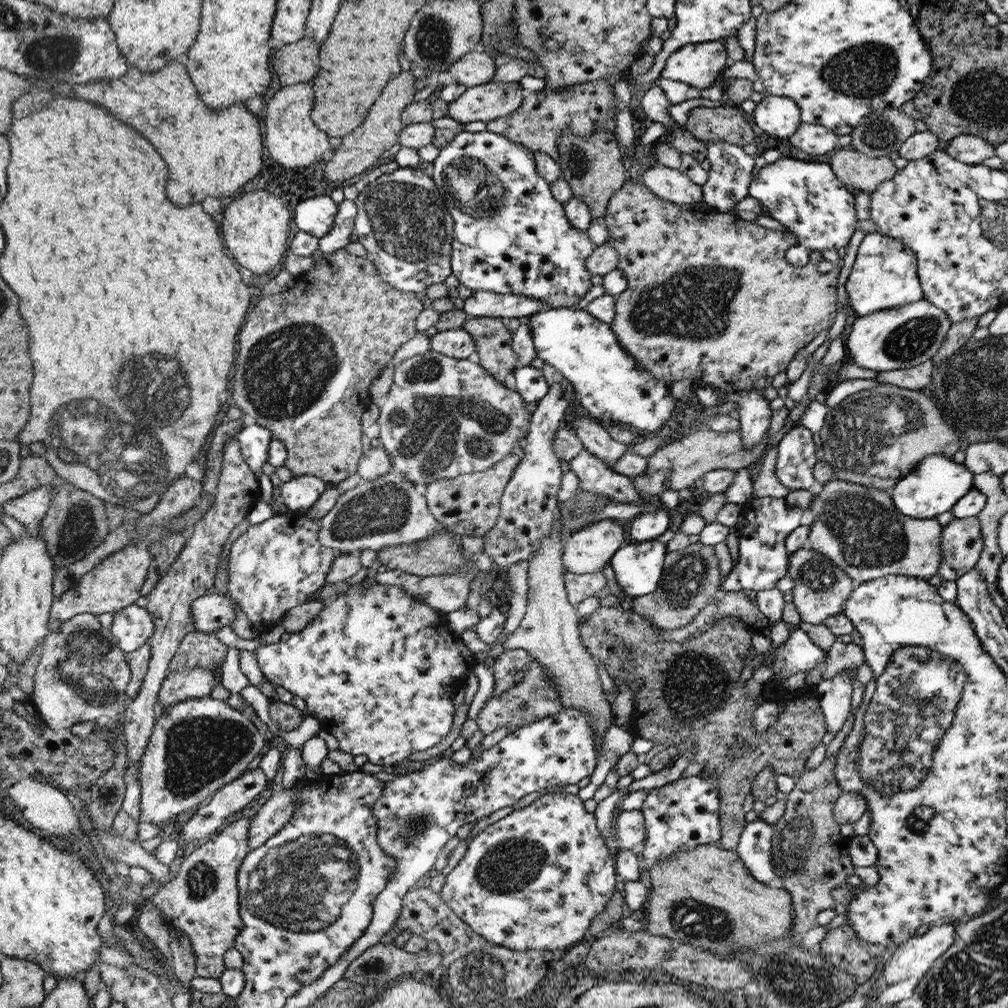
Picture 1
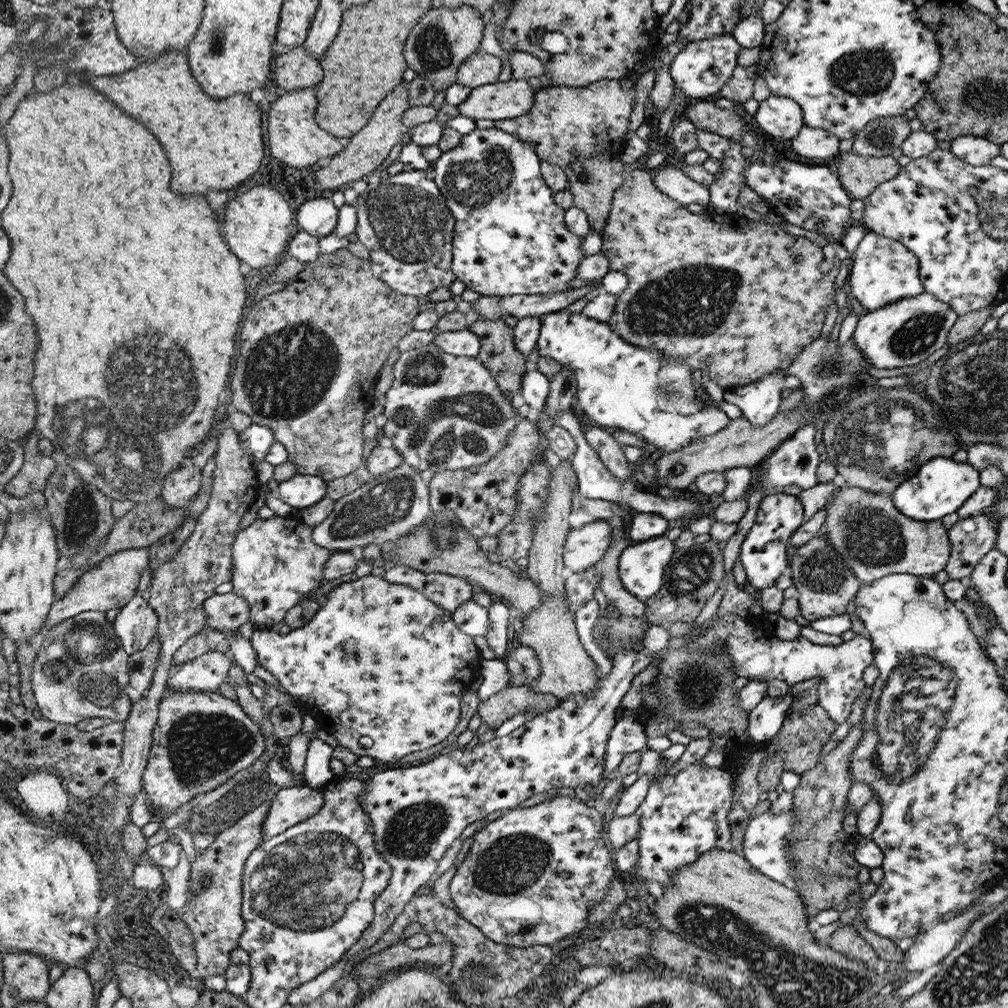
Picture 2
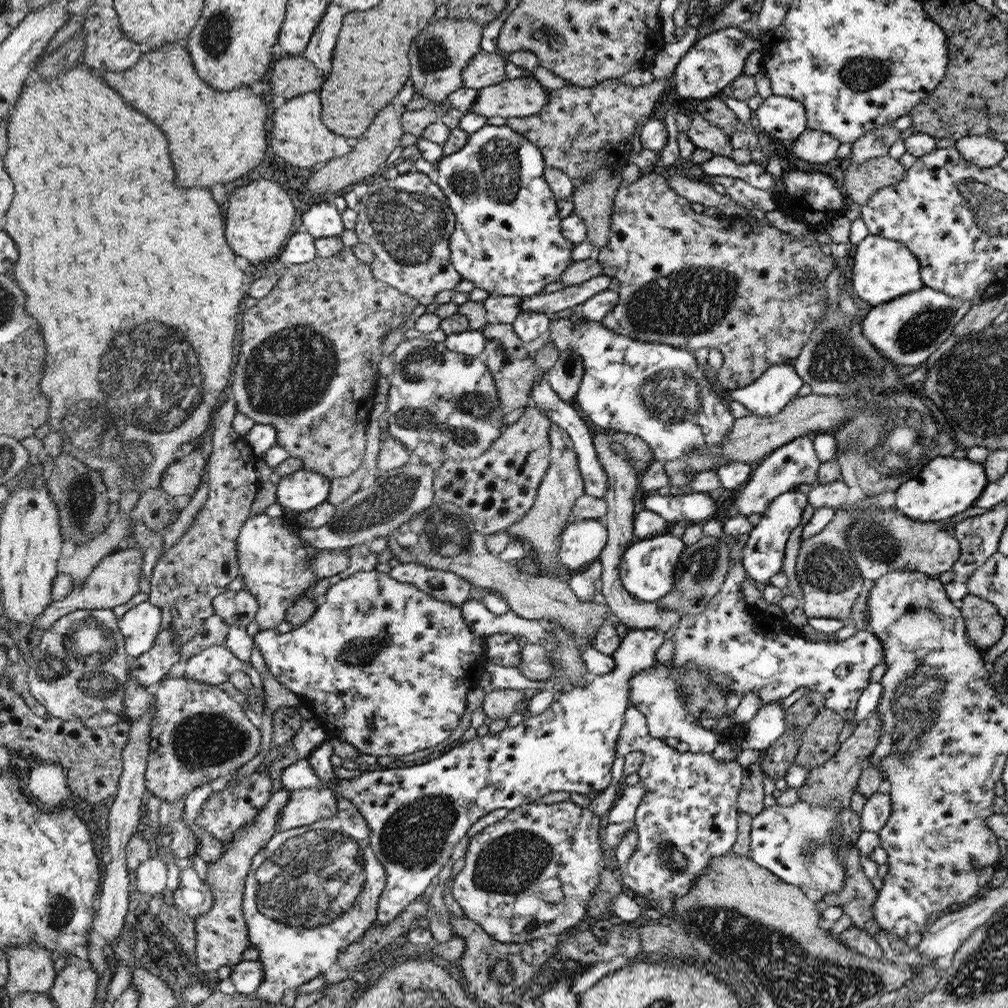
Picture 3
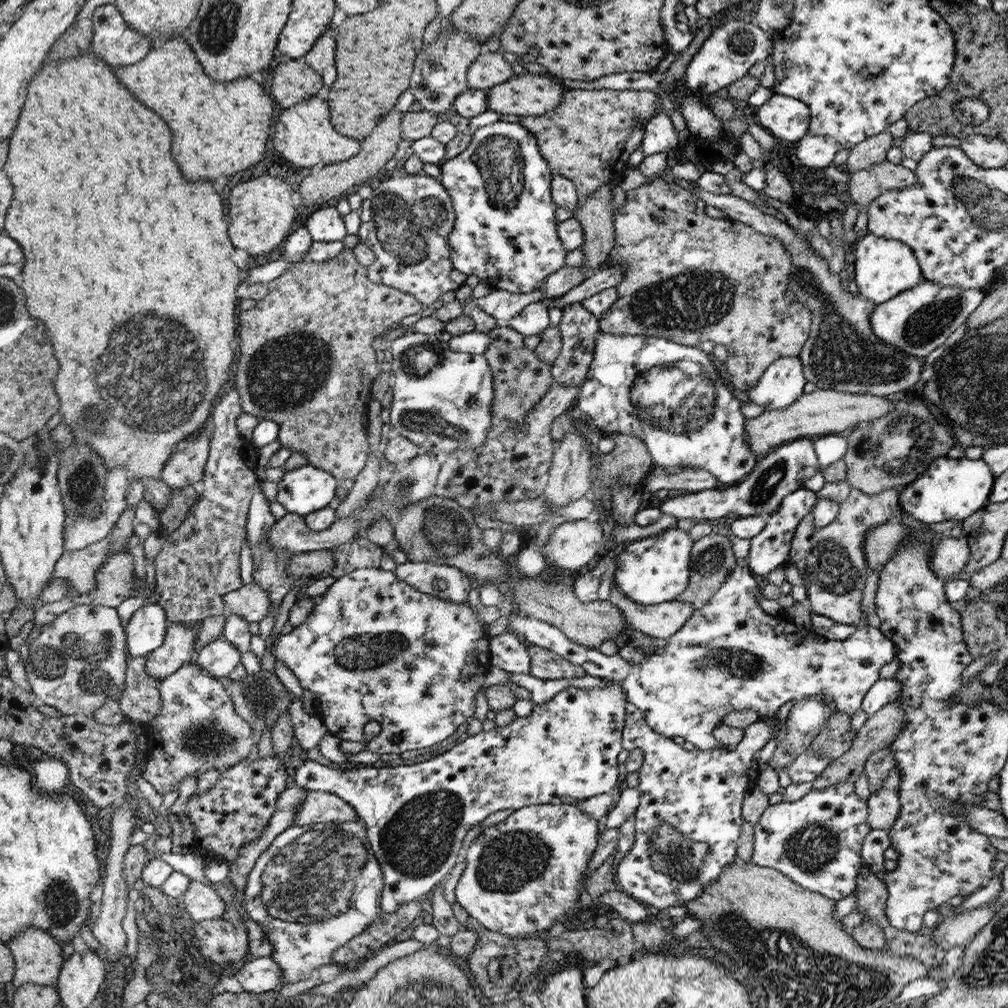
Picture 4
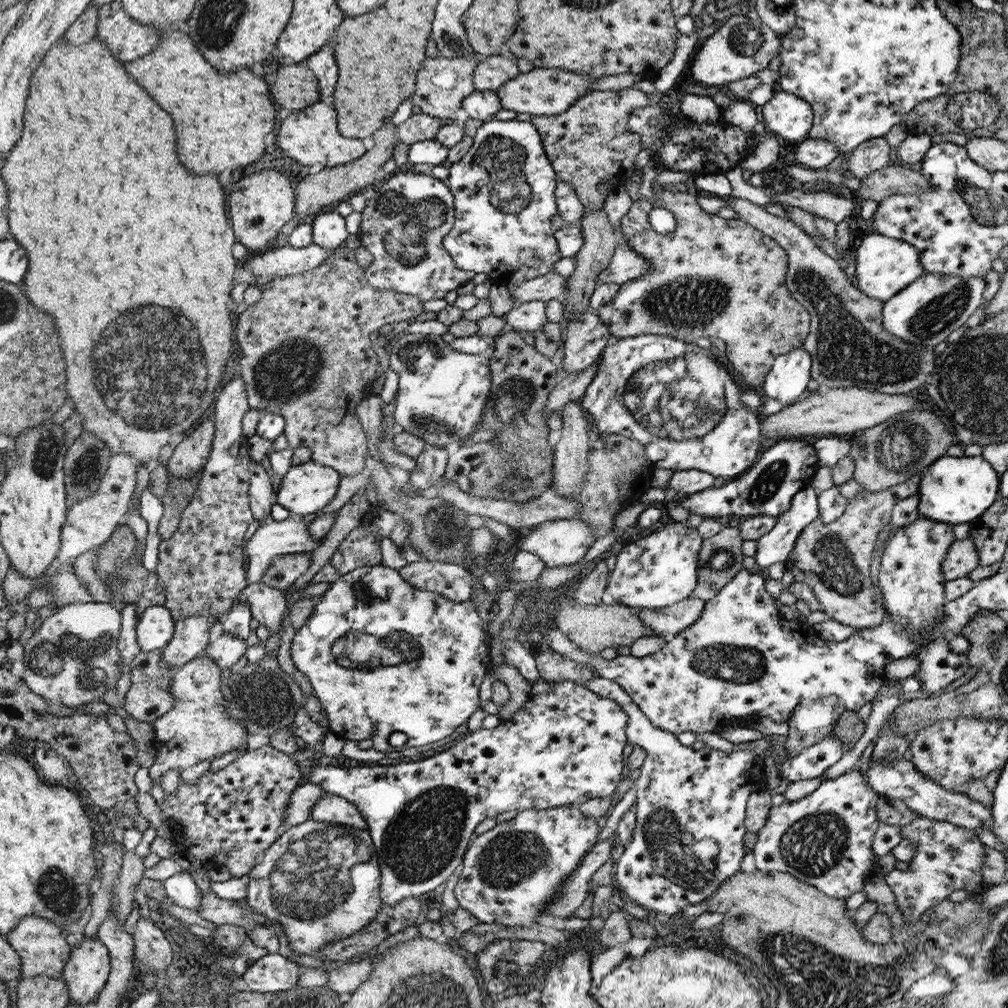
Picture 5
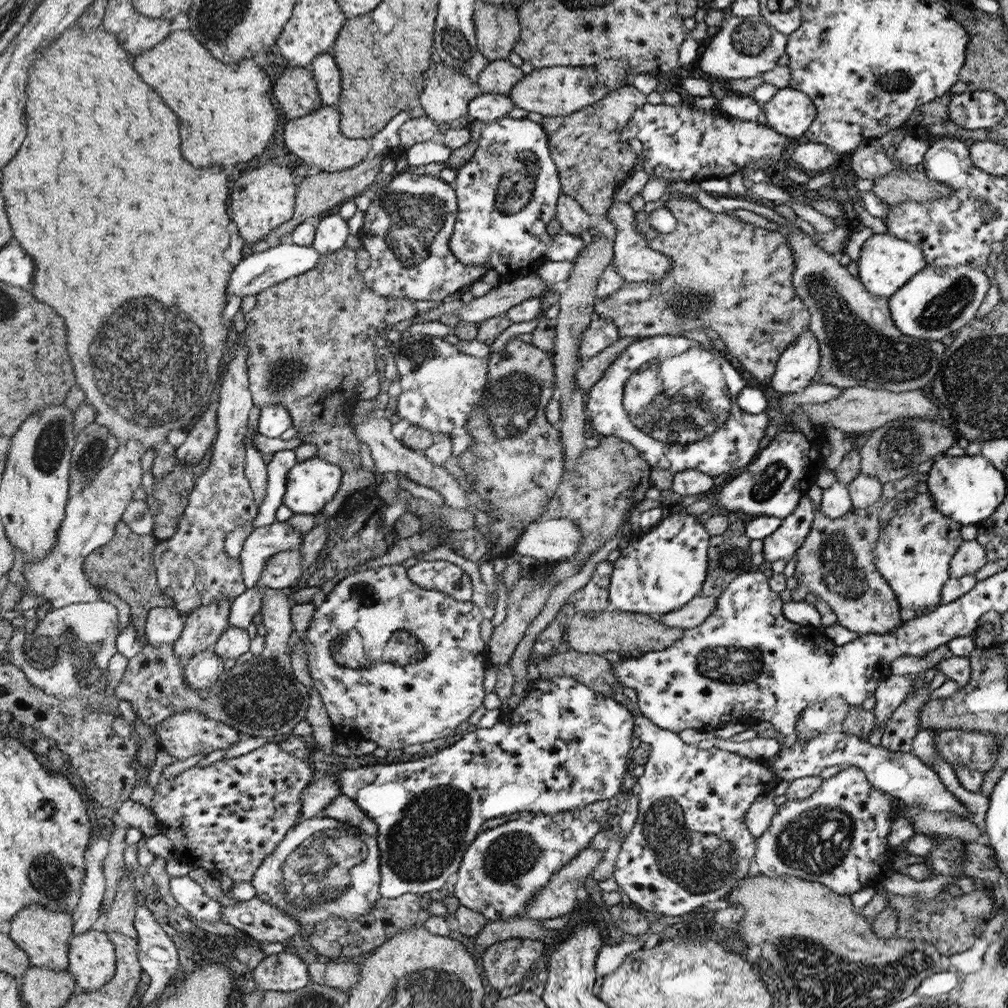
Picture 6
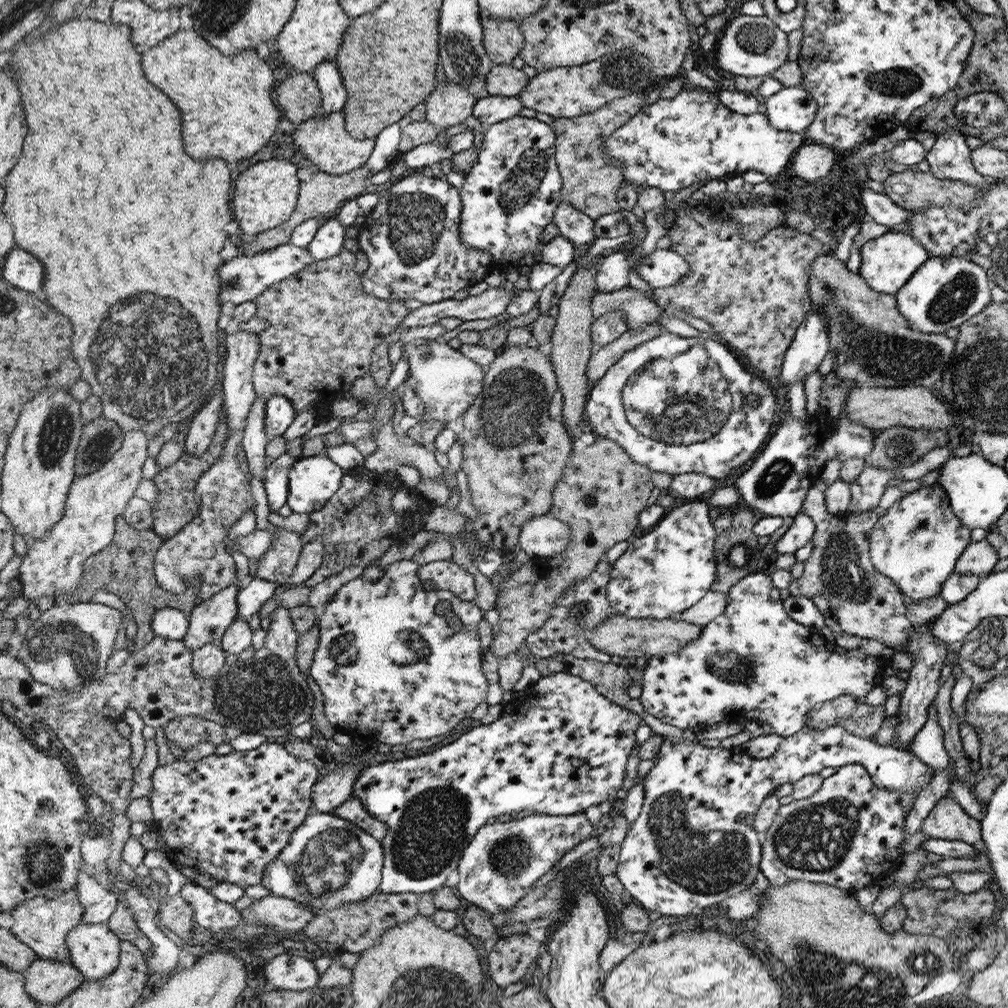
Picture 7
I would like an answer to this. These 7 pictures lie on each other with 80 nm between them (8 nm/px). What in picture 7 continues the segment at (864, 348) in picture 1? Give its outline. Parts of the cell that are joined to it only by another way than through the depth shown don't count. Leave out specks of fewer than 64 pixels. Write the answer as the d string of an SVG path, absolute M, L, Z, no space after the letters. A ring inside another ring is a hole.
M943 254L929 258L896 295L901 315L907 318L913 330L924 334L945 334L990 304L986 270L966 258Z

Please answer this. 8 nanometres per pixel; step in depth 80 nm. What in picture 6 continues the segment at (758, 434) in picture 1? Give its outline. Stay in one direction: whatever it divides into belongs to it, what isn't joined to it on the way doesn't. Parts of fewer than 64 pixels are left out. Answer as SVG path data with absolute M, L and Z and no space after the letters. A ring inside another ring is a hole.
M807 328L780 356L768 385L781 395L794 394L811 384L820 364L820 340Z

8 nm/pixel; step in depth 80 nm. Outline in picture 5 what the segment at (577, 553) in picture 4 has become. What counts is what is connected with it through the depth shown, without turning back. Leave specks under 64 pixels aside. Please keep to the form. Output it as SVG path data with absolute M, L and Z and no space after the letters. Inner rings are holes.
M565 519L547 521L542 525L532 528L530 534L520 540L521 544L516 544L516 546L519 551L536 554L542 562L546 563L548 568L570 566L582 561L586 557L590 547L595 543L594 539L596 539L596 536L594 528L588 528L588 525L584 524L582 520Z

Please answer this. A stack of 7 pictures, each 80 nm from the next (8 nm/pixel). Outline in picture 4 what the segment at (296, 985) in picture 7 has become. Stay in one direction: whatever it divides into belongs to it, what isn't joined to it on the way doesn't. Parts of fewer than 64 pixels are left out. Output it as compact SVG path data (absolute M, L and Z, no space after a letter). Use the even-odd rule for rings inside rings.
M272 956L256 959L245 959L243 966L234 977L244 992L261 994L262 992L279 991L282 988L282 969Z

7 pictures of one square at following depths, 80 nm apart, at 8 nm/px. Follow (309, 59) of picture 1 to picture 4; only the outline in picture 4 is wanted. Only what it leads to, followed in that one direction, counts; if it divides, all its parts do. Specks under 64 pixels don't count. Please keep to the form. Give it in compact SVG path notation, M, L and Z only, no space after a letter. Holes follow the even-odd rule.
M304 58L284 59L275 68L268 90L285 109L314 96L322 86L322 76L316 74L316 70L312 70Z

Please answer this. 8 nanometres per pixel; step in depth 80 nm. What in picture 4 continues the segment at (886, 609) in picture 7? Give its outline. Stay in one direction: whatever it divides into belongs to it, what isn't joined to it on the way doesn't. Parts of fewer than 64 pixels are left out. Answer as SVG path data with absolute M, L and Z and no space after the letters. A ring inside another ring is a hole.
M900 486L869 495L852 488L849 498L840 503L838 518L830 525L818 529L814 526L811 515L798 524L789 559L796 565L794 570L802 576L812 614L826 616L834 623L862 625L860 602L868 576L868 562L864 550L866 535L869 535L874 527L886 524L888 520L902 519L899 504L904 490L906 486Z

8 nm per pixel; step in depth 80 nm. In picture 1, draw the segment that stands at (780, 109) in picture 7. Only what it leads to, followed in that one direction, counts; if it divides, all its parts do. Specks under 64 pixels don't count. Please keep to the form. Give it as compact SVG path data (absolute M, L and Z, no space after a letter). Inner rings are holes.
M766 94L756 103L750 120L760 132L790 138L801 126L801 107L790 97Z

